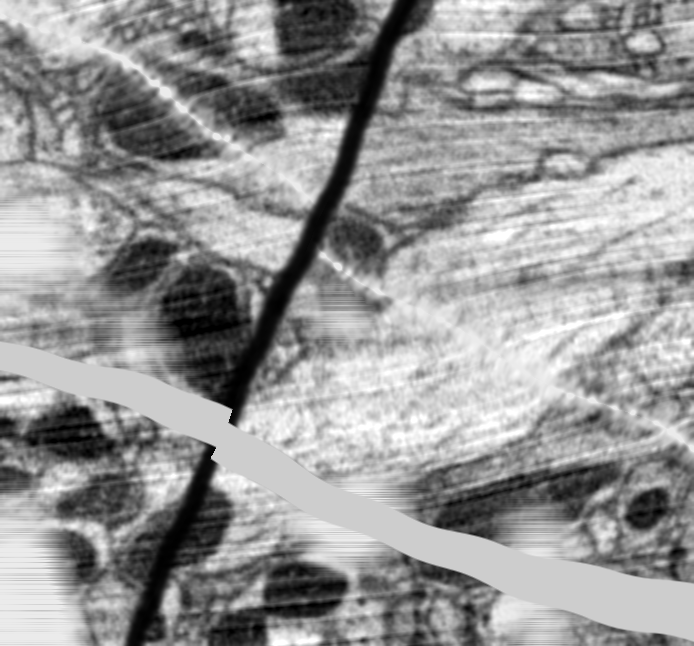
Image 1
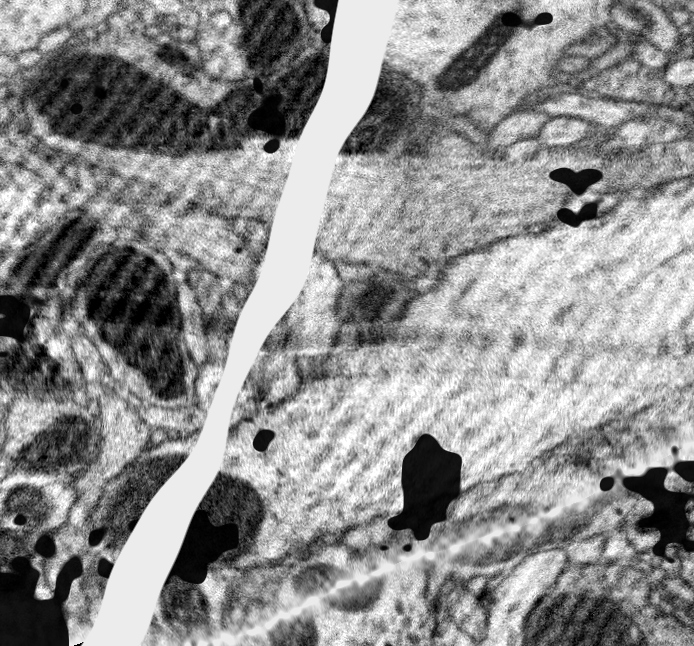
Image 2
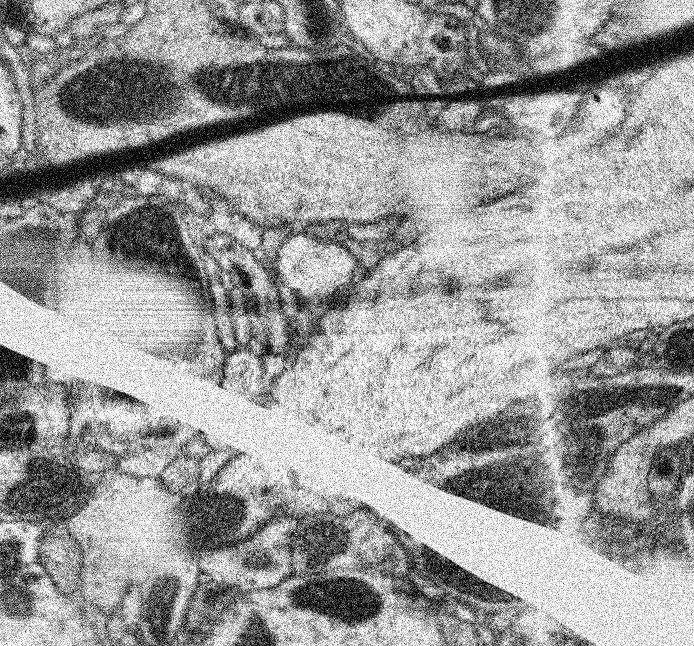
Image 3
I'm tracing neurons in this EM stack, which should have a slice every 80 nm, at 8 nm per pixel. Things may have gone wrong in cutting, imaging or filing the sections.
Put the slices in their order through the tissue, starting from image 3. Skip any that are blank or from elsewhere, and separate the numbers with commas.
3, 2, 1

